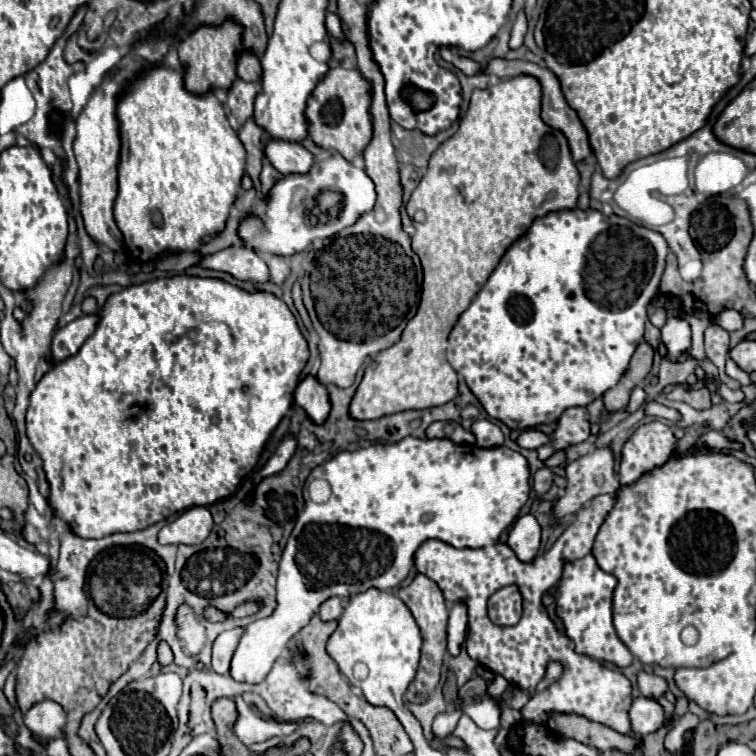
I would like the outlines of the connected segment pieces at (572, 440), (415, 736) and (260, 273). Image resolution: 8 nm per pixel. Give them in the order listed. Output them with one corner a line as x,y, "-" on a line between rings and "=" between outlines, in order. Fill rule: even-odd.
570,407
556,421
554,431
550,433
550,441
538,449
538,457
546,461
556,451
564,451
570,445
578,445
590,437
588,411
584,407
=
368,589
364,593
358,593
350,599
348,607
342,611
338,619
336,631
328,639
328,655
338,663
340,671
350,679
354,687
360,687
364,697
372,705
386,705
390,707
400,723
404,725
408,737
412,739
416,747
416,755
430,751
430,745
426,743
422,735
420,723
410,715
410,711
404,707
402,697
410,685
410,681
416,675
418,661
420,661
420,629
410,613
410,609
404,605
404,601
392,593
380,591
380,589
-
364,663
368,667
366,679
354,677
354,665
=
232,245
214,255
206,255
200,267
226,271
240,281
268,281
268,267
262,257
244,245

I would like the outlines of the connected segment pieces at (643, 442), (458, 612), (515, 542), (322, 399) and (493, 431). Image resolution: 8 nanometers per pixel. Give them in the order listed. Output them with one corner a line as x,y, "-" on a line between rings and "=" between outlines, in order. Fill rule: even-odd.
662,421
640,425
622,447
620,483
632,485
640,475
664,465
676,449
678,439
672,429
=
454,603
448,619
448,653
450,655
460,653
460,647
466,635
466,625
468,625
468,611
464,603
=
522,515
514,521
508,533
508,547
518,555
520,561
532,561
540,547
540,525
534,515
=
306,377
298,385
294,399
296,399
296,405
300,405
306,411
308,419
312,419
312,423
324,423
324,419
328,417
328,411
330,411
328,391
314,377
=
474,421
470,431
476,437
478,447
498,447
504,441
500,427
492,421

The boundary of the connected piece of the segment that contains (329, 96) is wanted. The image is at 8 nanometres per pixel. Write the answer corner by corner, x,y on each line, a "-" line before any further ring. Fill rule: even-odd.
342,65
330,67
324,79
316,85
308,99
306,117
310,123
310,139
324,147
342,153
348,161
364,151
372,139
372,85
356,69
344,69

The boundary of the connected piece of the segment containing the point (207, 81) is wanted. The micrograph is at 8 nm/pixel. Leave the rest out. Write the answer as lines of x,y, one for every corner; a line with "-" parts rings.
228,19
228,23
220,23
220,27
198,27
196,31
192,31
192,35
186,35
180,41
178,55
180,55
182,67
186,69
184,85
188,91
206,93
216,87
228,89
232,85
232,81
238,77
236,75
238,51
244,51
242,33
244,33
244,27

